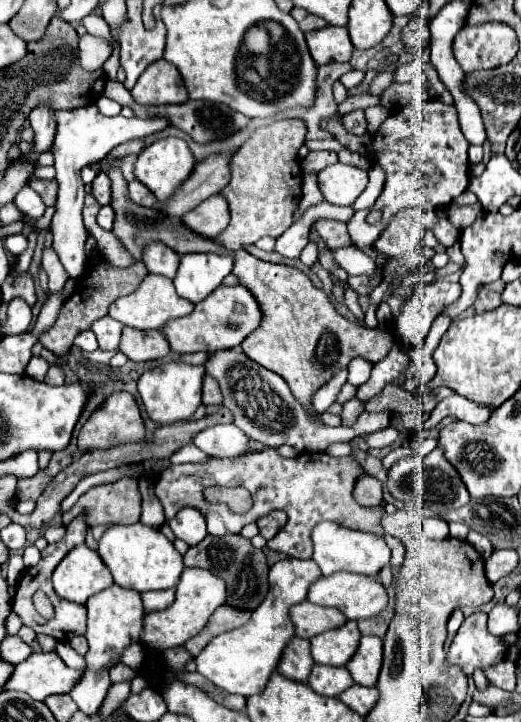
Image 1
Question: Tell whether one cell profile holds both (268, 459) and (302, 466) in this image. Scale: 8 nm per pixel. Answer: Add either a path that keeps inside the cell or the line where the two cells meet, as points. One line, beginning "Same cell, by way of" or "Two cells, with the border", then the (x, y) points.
Same cell, by way of (287, 475)

